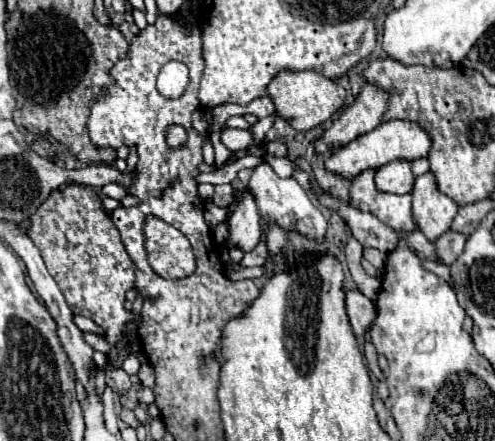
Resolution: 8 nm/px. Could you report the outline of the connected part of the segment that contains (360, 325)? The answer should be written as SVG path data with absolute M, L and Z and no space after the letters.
M345 289L345 295L347 295L347 315L353 333L361 337L375 321L375 303L369 297L365 297L361 291Z

